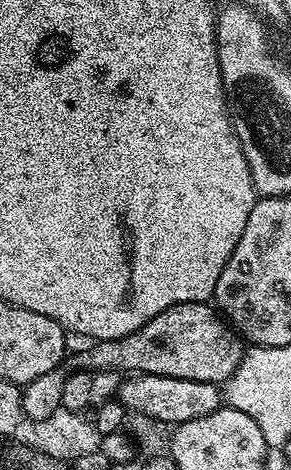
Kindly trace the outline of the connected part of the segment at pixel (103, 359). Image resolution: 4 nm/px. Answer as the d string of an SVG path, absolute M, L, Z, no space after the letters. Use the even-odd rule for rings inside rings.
M182 302L170 306L154 315L141 329L123 338L102 339L89 346L66 356L68 372L132 373L221 385L236 372L245 354L245 345L239 333L208 302Z

